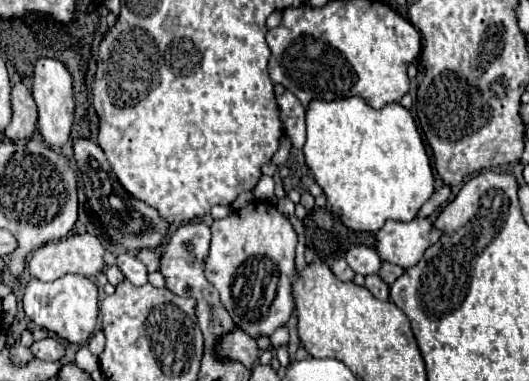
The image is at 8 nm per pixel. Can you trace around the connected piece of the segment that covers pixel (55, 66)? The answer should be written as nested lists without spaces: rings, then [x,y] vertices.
[[[38,59],[34,65],[32,95],[38,105],[38,129],[42,133],[42,139],[52,149],[60,149],[70,139],[70,129],[72,129],[72,119],[74,119],[72,77],[66,65],[58,59]]]

